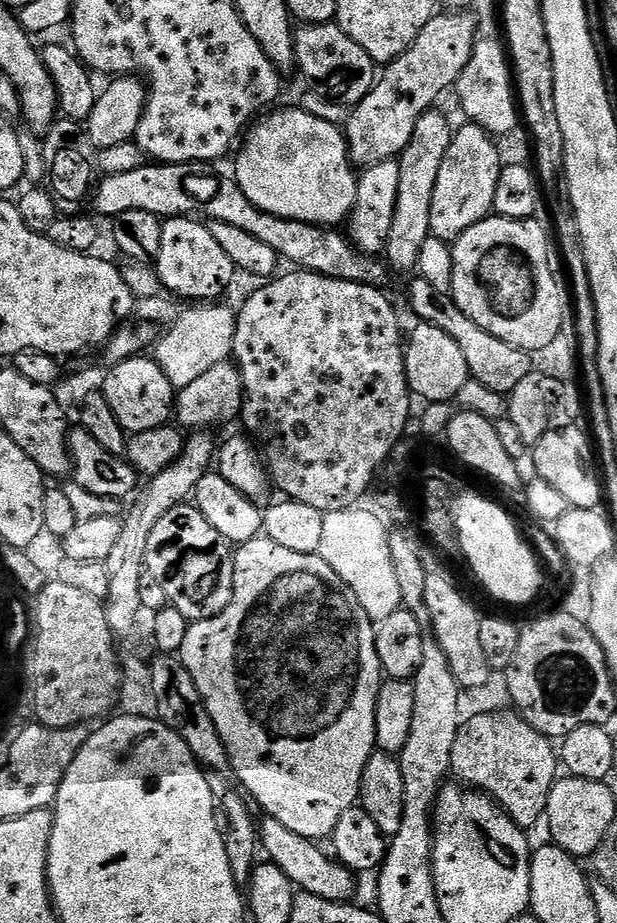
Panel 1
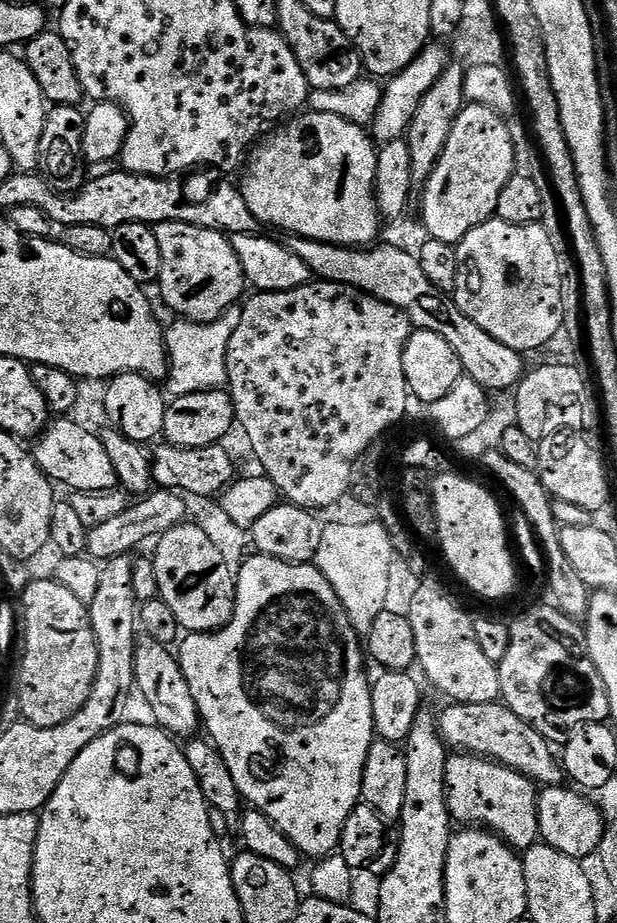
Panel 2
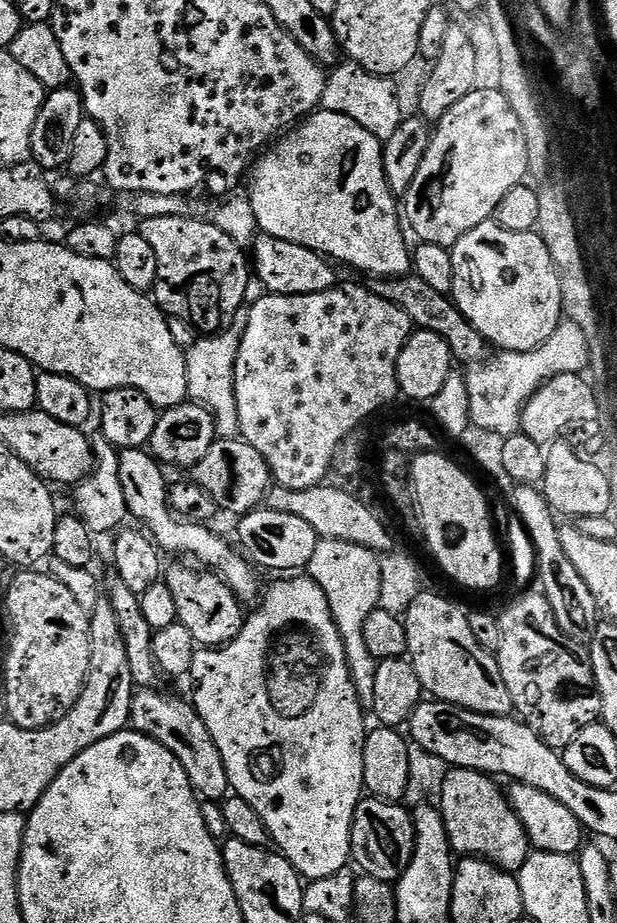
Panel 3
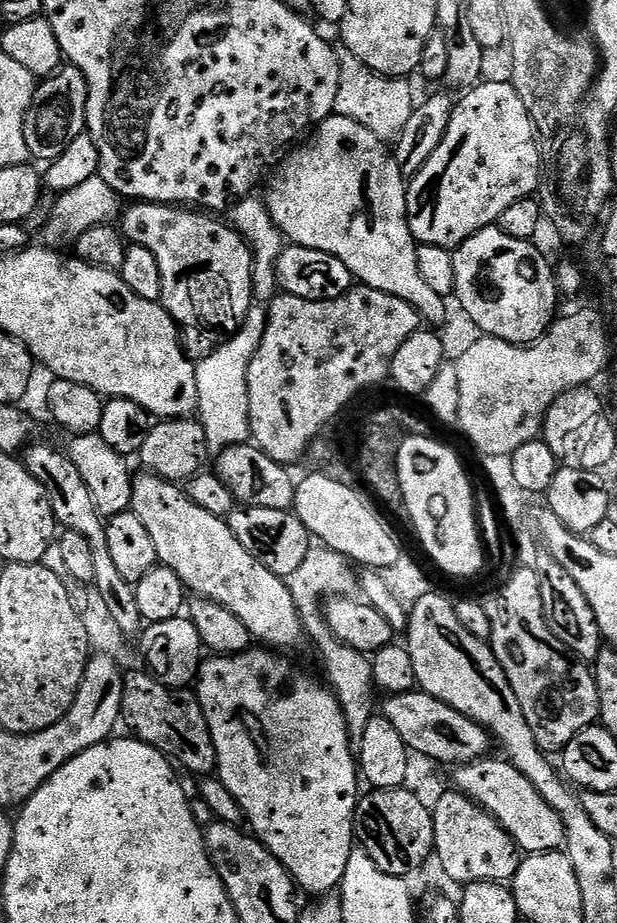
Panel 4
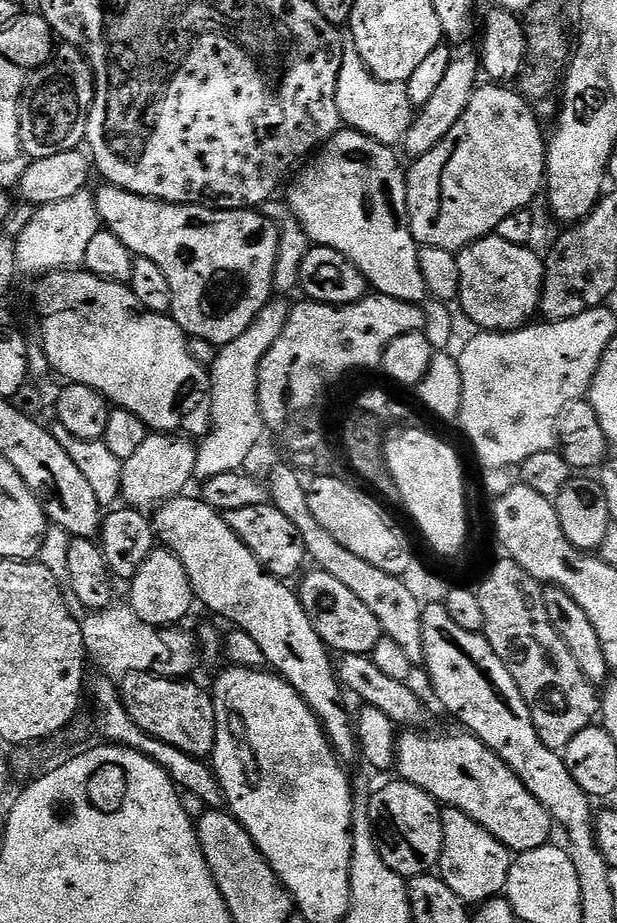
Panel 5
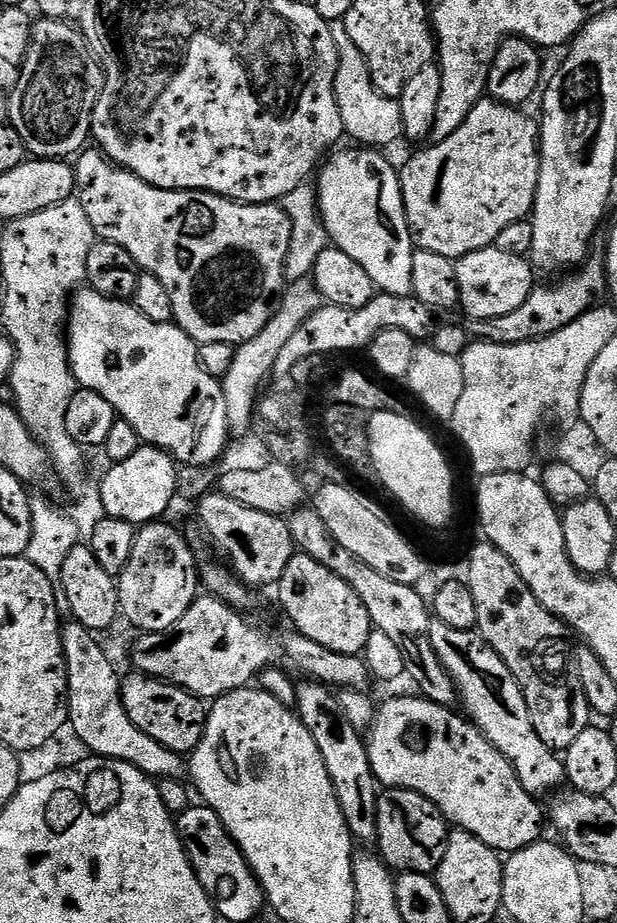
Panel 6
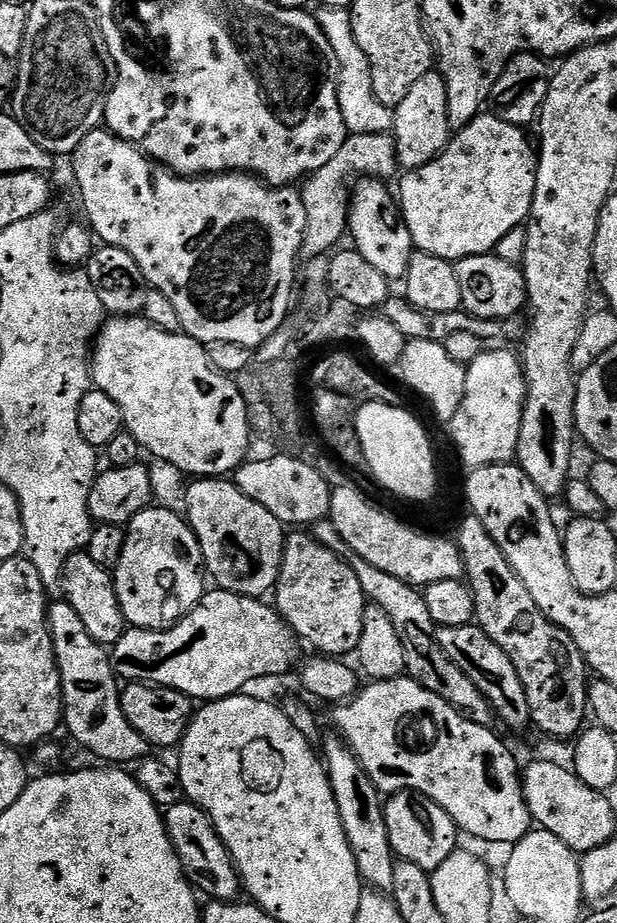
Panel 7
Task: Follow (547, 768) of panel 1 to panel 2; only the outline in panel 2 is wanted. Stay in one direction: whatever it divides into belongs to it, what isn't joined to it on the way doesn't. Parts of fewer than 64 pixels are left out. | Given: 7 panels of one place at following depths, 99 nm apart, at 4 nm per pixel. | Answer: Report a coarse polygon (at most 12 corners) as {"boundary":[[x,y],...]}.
{"boundary":[[452,754],[453,821],[527,850],[540,840],[536,781]]}

